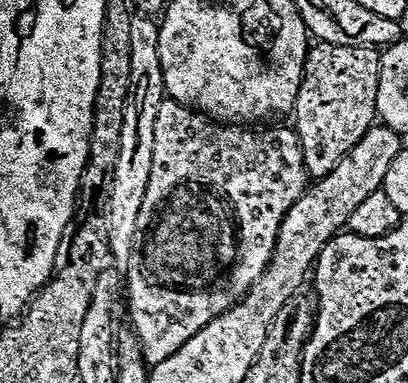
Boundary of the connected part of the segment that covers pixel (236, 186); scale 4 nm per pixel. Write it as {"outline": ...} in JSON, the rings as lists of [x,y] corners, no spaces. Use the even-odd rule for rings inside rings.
{"outline":[[[162,100],[156,106],[156,115],[154,116],[154,124],[153,124],[153,156],[152,163],[150,164],[150,174],[149,174],[149,182],[146,184],[145,195],[142,197],[141,208],[138,209],[138,218],[137,218],[137,227],[134,228],[134,242],[132,244],[132,251],[130,252],[130,256],[128,257],[128,261],[126,263],[126,269],[128,269],[128,318],[130,321],[130,329],[133,330],[136,334],[137,341],[140,342],[140,351],[144,354],[144,361],[148,363],[149,367],[157,366],[162,360],[166,360],[171,356],[179,346],[182,344],[186,344],[186,340],[190,340],[190,336],[194,336],[194,332],[198,332],[204,327],[208,321],[211,320],[213,314],[228,309],[229,306],[233,305],[234,298],[231,298],[228,294],[208,294],[212,289],[215,288],[219,282],[224,282],[227,278],[232,278],[235,274],[241,274],[242,277],[248,278],[247,280],[255,280],[260,277],[261,274],[264,273],[265,266],[268,265],[273,250],[276,249],[276,235],[280,233],[280,221],[284,219],[284,214],[287,212],[289,207],[292,206],[293,202],[296,201],[297,198],[300,197],[301,194],[304,193],[306,189],[306,181],[304,182],[304,173],[306,174],[305,167],[303,165],[297,164],[295,166],[294,163],[288,162],[289,155],[286,153],[286,150],[278,150],[278,144],[281,142],[281,139],[278,135],[275,134],[272,130],[256,130],[260,128],[253,128],[248,124],[225,124],[222,122],[217,122],[195,110],[190,106],[183,106],[181,102],[173,102],[171,100]],[[196,130],[196,146],[200,148],[200,150],[190,150],[188,146],[190,146],[190,142],[186,142],[184,146],[182,146],[182,150],[174,150],[174,146],[168,142],[170,138],[178,138],[178,134],[180,132],[184,132],[184,138],[188,136],[188,140],[190,140],[190,132],[194,132]]]}

